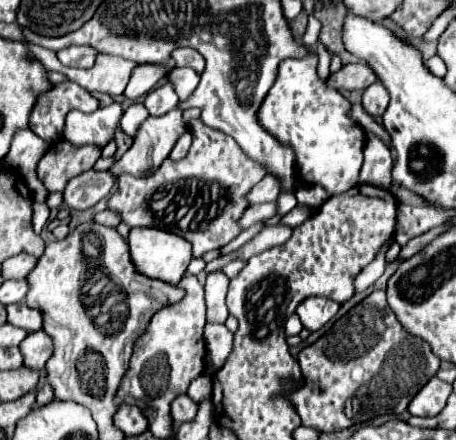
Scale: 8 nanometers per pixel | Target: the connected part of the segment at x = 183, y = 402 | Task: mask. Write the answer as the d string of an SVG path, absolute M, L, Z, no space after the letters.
M184 394L184 396L178 396L174 402L172 402L172 418L176 424L184 424L184 422L190 422L194 420L198 412L198 406Z

